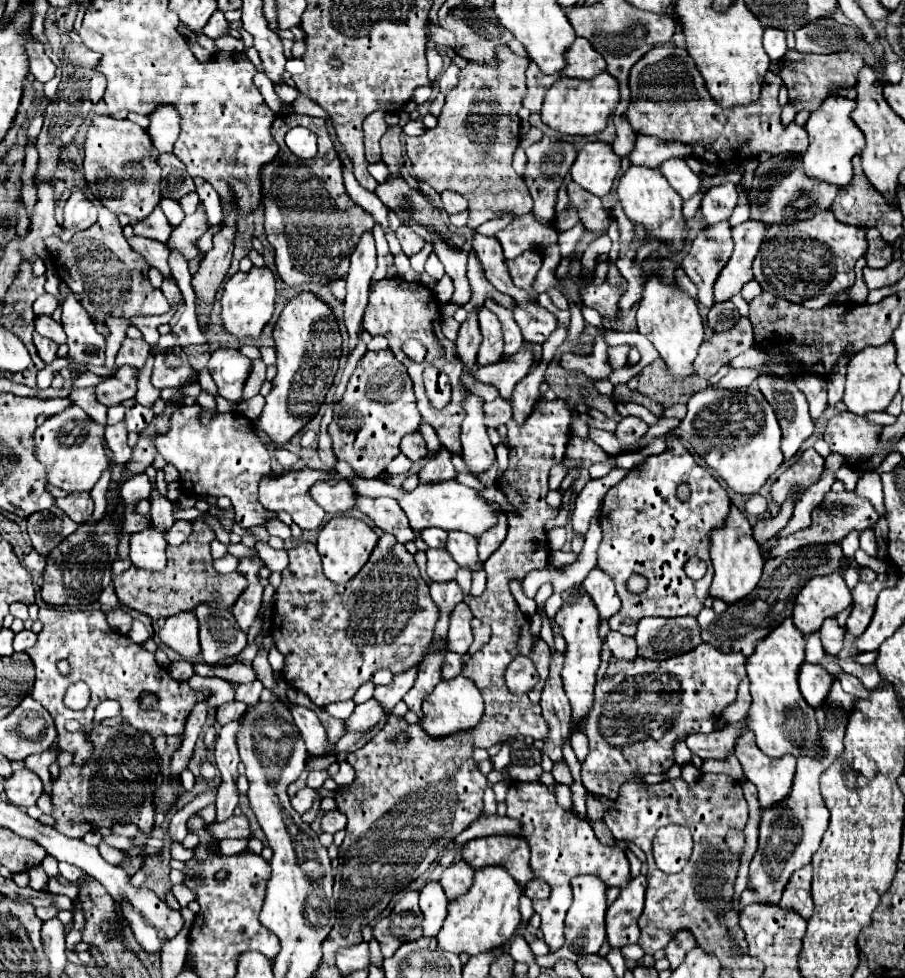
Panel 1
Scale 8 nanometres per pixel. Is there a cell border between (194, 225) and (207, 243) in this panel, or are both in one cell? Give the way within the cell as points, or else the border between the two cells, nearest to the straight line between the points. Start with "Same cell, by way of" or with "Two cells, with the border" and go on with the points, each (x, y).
Two cells, with the border (204, 254), (200, 249), (197, 249), (196, 242), (203, 236), (204, 233), (206, 233), (210, 229), (210, 227)

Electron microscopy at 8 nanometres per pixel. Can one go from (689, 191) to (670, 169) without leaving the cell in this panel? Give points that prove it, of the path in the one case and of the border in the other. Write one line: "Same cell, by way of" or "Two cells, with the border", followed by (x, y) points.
Same cell, by way of (686, 183)

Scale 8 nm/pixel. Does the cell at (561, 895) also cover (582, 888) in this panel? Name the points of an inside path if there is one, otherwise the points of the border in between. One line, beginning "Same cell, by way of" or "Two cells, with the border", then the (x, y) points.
Two cells, with the border (553, 953), (558, 951), (564, 943), (565, 917), (572, 905), (571, 879), (581, 875), (596, 875), (608, 887)

